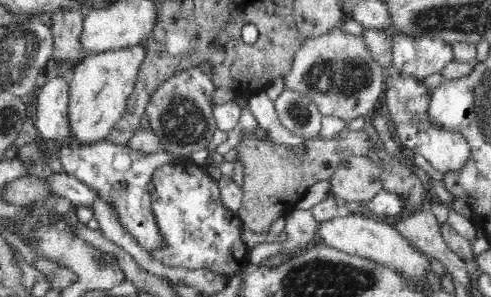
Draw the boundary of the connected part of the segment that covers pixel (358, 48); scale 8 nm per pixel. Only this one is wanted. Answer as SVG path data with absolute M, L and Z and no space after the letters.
M338 27L321 36L306 38L295 53L295 62L284 82L285 89L291 89L307 95L321 111L322 116L336 116L346 121L367 116L375 108L384 92L384 70L375 61L366 41L361 36L341 31Z

